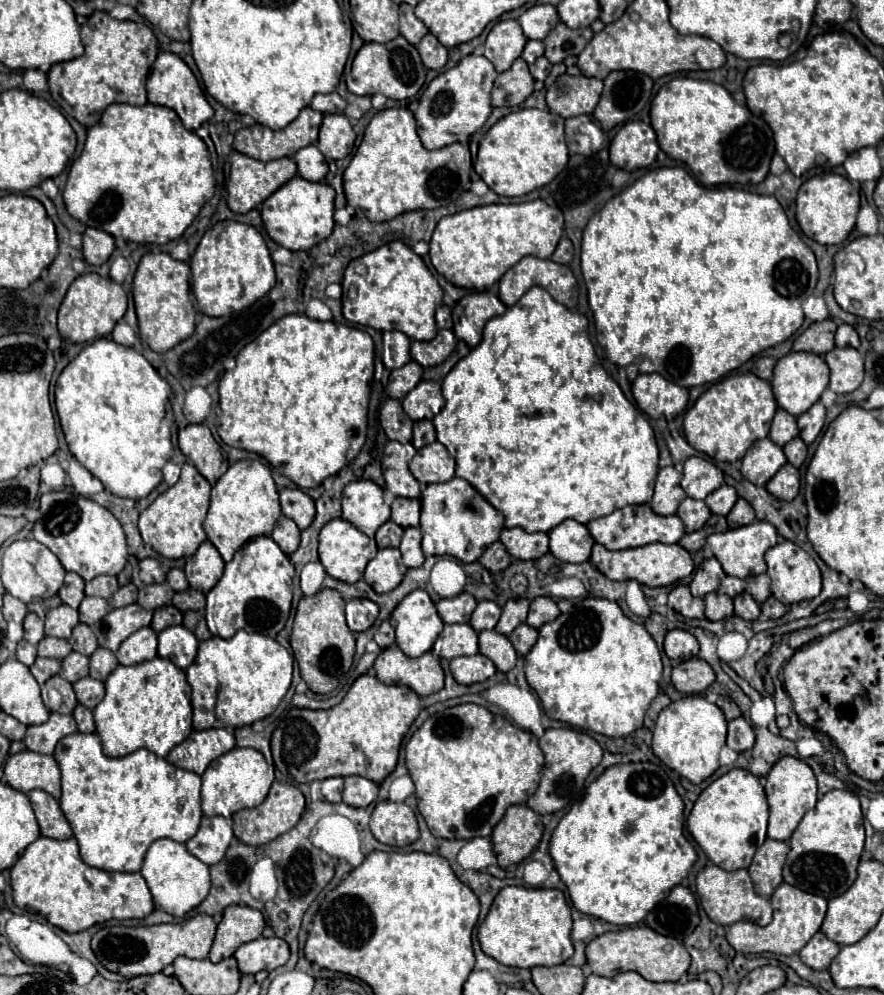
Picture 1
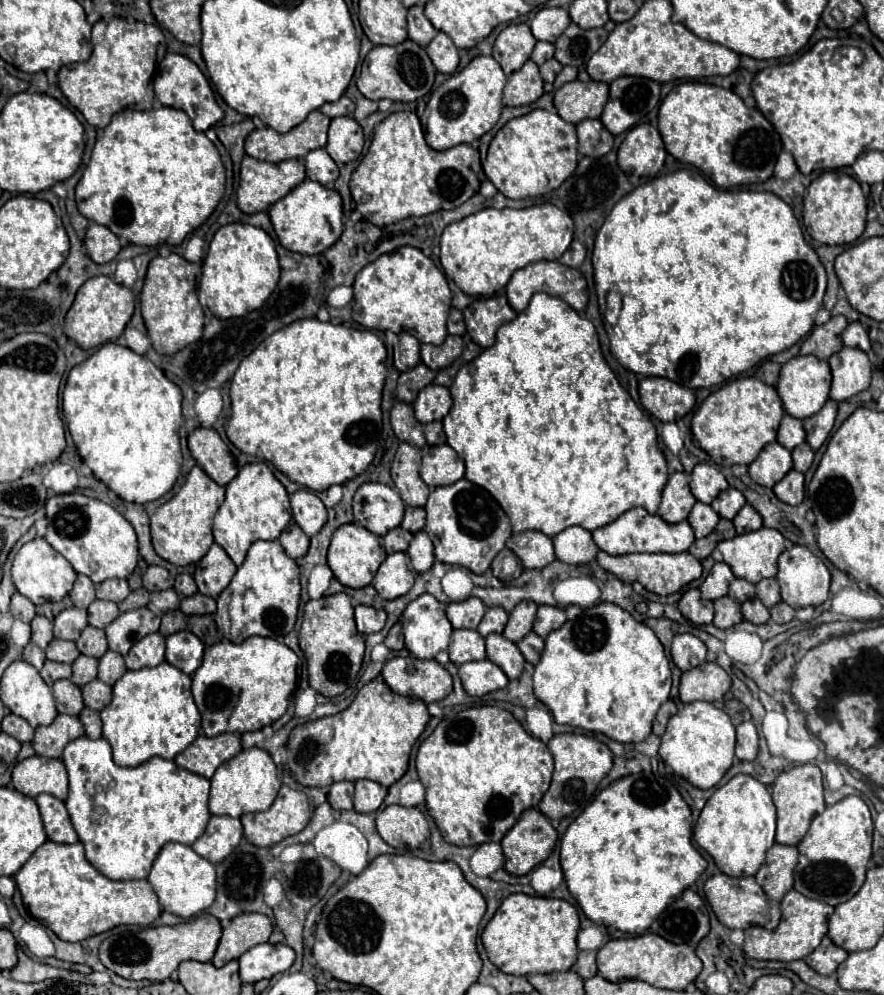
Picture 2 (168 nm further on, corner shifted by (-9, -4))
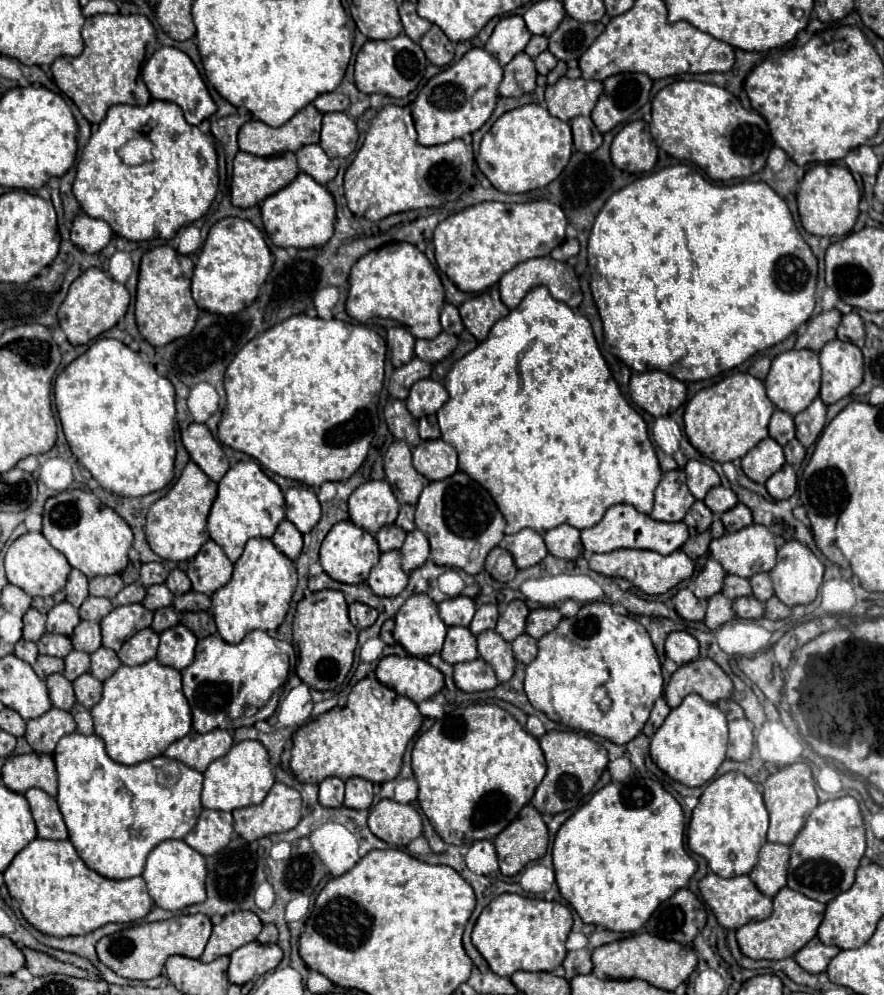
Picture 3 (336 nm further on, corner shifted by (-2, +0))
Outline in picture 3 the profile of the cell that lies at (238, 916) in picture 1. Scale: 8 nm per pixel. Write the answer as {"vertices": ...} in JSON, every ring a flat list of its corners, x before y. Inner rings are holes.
{"vertices":[[234,912,222,918,218,926,214,926,212,936,206,944,200,962,212,962,218,956,232,954,236,948,254,942,262,930,262,922,254,912]]}

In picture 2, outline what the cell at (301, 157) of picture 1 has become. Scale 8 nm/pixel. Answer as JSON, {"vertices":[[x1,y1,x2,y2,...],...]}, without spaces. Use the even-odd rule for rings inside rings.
{"vertices":[[317,148,317,150,311,150,305,158,305,168,307,168,307,178,319,182,319,184,331,184,337,180,339,176,339,168,337,164,333,162,333,158,327,154,325,148]]}

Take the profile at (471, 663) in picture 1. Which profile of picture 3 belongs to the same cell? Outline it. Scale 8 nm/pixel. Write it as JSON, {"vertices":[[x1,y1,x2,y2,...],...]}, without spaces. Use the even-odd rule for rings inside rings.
{"vertices":[[482,658,454,664,454,682,464,692,482,692,498,686,492,666,486,664]]}

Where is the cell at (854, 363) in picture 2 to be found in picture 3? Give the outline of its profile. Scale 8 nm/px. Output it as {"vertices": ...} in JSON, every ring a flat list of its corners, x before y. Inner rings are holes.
{"vertices":[[830,340,820,350,820,366,822,366,822,388,820,398,824,404,834,404,840,398,848,396,862,382,864,360,860,348,852,342]]}

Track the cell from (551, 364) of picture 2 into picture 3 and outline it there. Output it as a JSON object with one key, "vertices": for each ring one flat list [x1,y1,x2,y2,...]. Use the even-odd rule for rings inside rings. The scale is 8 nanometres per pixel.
{"vertices":[[538,286,538,288,530,290,524,296,524,300,514,310,510,310,510,314,506,318,498,320,492,326,488,338,452,366,452,370,444,378,444,386,450,394,450,400,438,410,438,424,442,430,442,440,456,448,458,468,490,492,490,496,494,498,494,502,498,504,500,512,504,514,504,518,508,522,506,534,516,534,522,528,532,528,532,530,542,534,542,532,556,528,560,524,570,524,578,530,584,530,584,528,598,524,602,520,604,512,614,504,632,504,638,512,644,512,644,514,652,512,654,490,662,478,662,470,658,466,654,446,648,438,646,422,622,398,616,382,612,380,610,370,608,370,608,366,606,366,606,362,604,362,604,358,596,346,596,338,594,338,590,320,586,316,570,310,564,302,554,300,546,286]]}

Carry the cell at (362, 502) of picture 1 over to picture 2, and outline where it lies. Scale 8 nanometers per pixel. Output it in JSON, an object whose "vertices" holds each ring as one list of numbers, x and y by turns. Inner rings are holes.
{"vertices":[[361,484,353,496,355,522,377,536,397,528,403,520,403,510,405,504,401,496,387,484]]}

